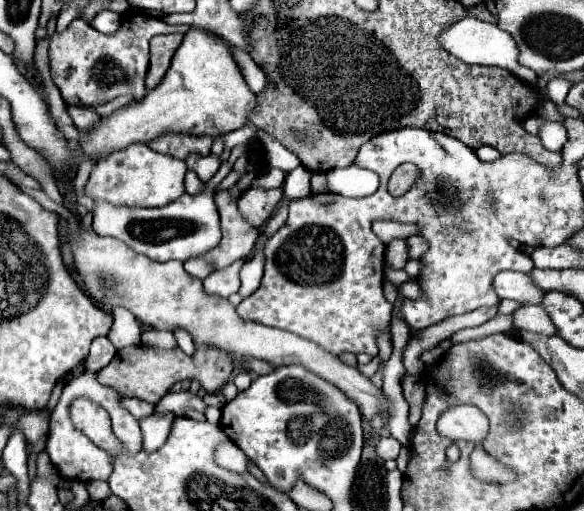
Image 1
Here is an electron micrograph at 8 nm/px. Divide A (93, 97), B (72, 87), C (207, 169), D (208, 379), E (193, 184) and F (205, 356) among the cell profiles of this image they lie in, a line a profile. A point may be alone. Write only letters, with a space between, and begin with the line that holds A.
A B
C
D F
E

